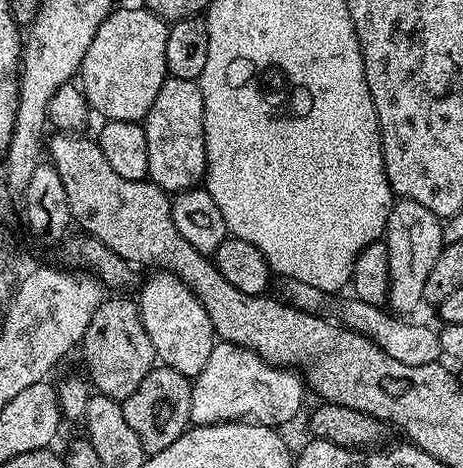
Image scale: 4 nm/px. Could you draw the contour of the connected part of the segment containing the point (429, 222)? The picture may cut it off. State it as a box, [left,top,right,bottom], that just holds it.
[386,199,446,314]

